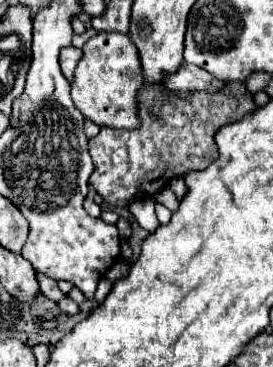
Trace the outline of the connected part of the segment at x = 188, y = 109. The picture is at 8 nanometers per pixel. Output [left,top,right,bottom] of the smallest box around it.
[89,84,255,208]

